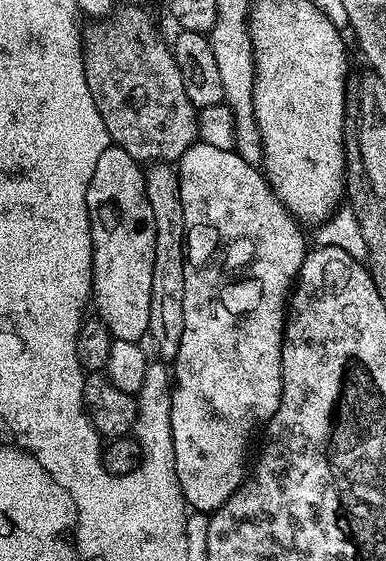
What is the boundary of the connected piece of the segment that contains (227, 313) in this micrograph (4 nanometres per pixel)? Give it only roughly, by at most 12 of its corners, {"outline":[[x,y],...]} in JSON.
{"outline":[[177,162],[176,484],[212,513],[279,410],[309,252],[271,182]]}

